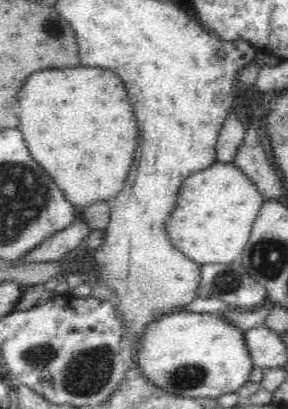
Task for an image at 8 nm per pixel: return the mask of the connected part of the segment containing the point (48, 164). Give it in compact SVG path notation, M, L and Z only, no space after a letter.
M66 67L32 73L18 91L18 129L22 131L26 147L32 159L42 165L42 169L50 175L58 189L62 189L64 197L75 208L84 210L94 203L108 202L117 197L132 167L132 153L138 145L138 123L134 119L132 105L126 101L126 89L122 85L122 80L109 69Z

